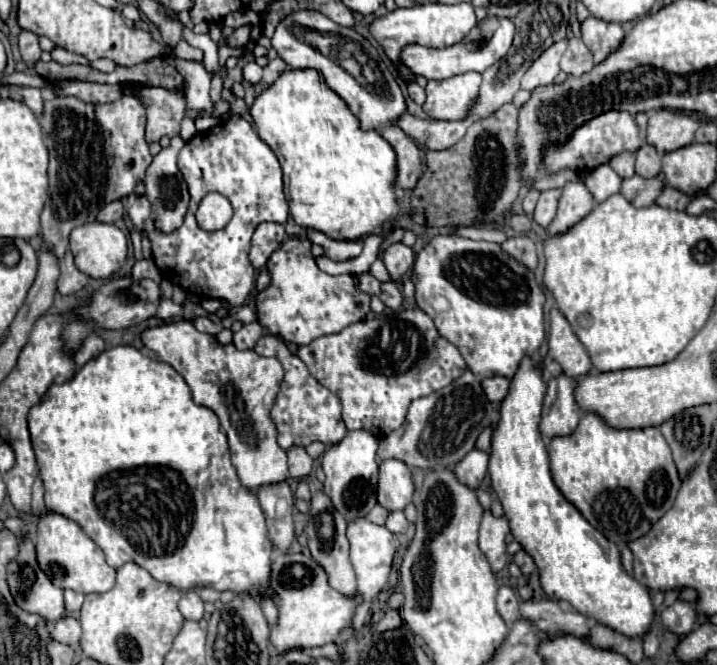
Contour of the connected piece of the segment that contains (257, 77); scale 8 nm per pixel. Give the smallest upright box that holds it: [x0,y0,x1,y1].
[243,61,263,85]

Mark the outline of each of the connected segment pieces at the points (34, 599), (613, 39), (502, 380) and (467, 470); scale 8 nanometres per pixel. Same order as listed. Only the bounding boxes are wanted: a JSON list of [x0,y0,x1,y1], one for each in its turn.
[[7,539,65,621],[581,17,625,63],[481,375,509,401],[453,449,489,489]]

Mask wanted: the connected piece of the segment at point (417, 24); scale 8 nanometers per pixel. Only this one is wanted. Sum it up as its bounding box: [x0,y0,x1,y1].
[371,3,477,80]

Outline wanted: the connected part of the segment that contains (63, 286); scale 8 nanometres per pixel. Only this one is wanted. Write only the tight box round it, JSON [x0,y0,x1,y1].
[57,251,89,295]

